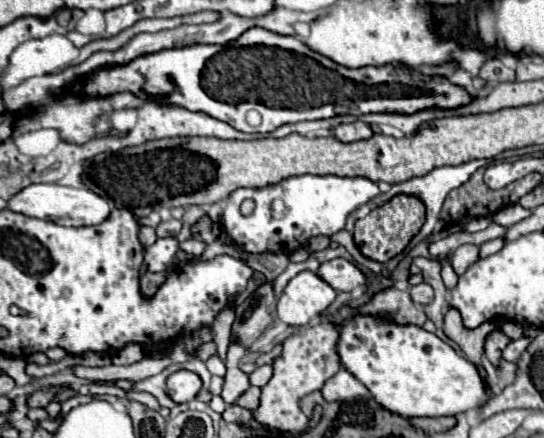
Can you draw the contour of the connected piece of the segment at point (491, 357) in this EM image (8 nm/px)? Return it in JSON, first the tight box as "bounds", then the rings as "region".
{"bounds":[484,329,510,365],"region":[[[494,329],[488,337],[486,337],[486,343],[484,343],[484,353],[488,357],[488,361],[492,365],[498,365],[500,361],[500,355],[502,355],[502,349],[510,343],[510,337],[504,335],[502,329]]]}

